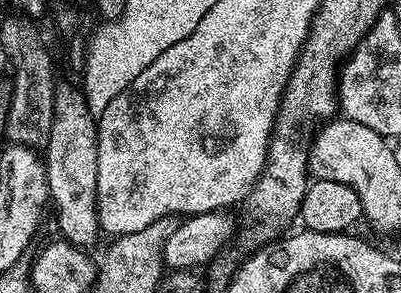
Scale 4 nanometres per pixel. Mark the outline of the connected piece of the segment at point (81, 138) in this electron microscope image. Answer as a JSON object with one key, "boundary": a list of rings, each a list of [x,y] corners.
{"boundary":[[[55,88],[52,129],[44,146],[47,185],[52,209],[65,240],[79,249],[88,249],[101,234],[97,219],[98,149],[96,122],[79,89]]]}

